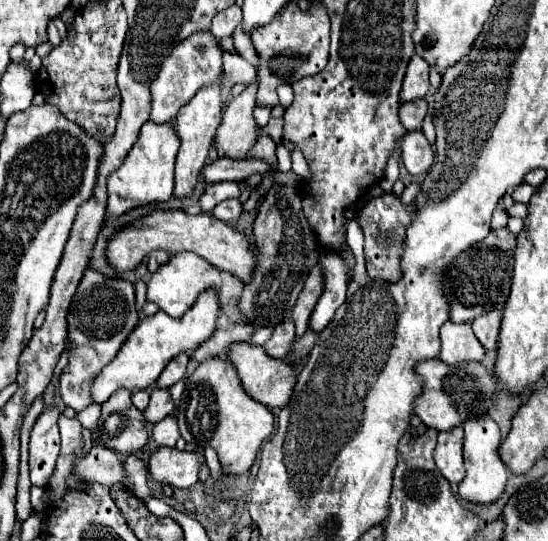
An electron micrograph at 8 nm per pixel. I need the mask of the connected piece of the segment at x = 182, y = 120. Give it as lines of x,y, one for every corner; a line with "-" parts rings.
222,77
206,87
200,89
192,101
188,105
184,105
178,113
178,117
174,119
174,131
180,139
180,151
178,151
178,161
176,161
176,181
174,181
174,197
176,199
186,199
192,195
200,171
206,167
206,159
208,159
208,149
216,137
216,129
220,125
220,117
222,117
222,105
220,105
220,81

